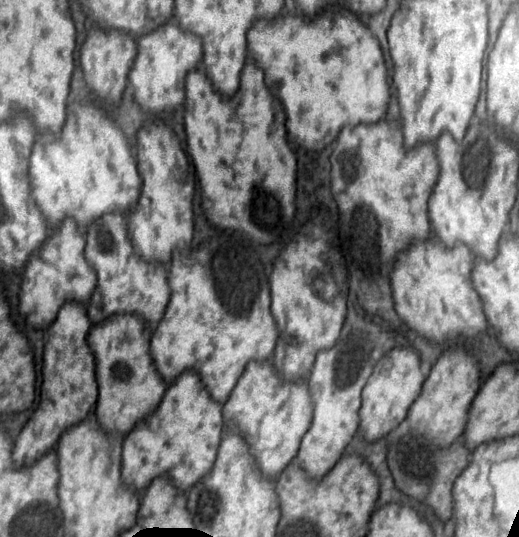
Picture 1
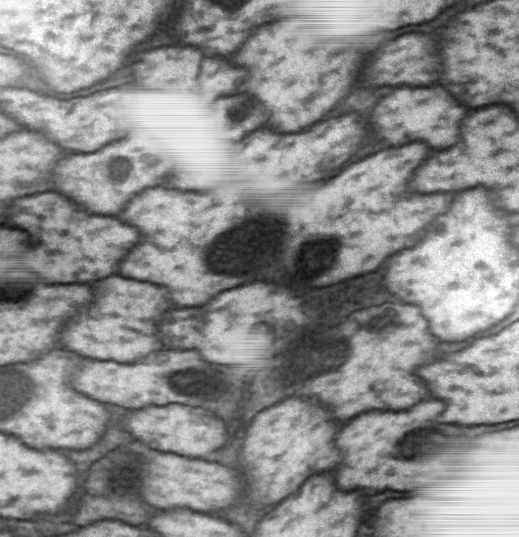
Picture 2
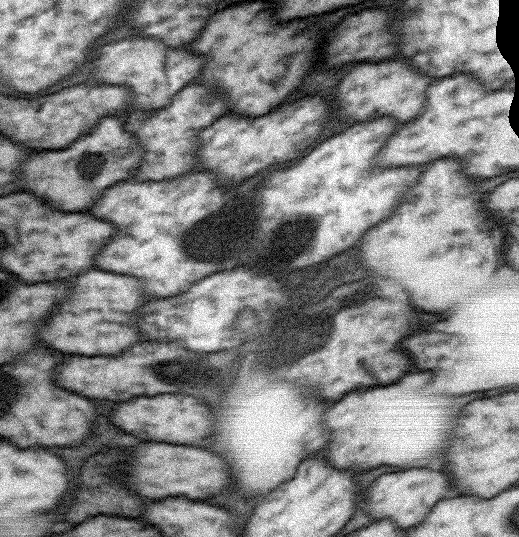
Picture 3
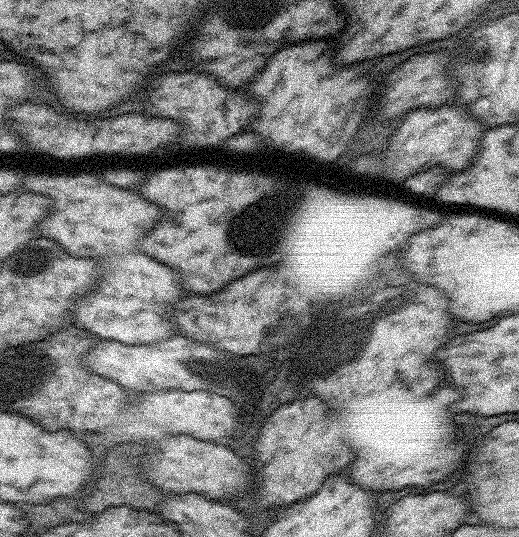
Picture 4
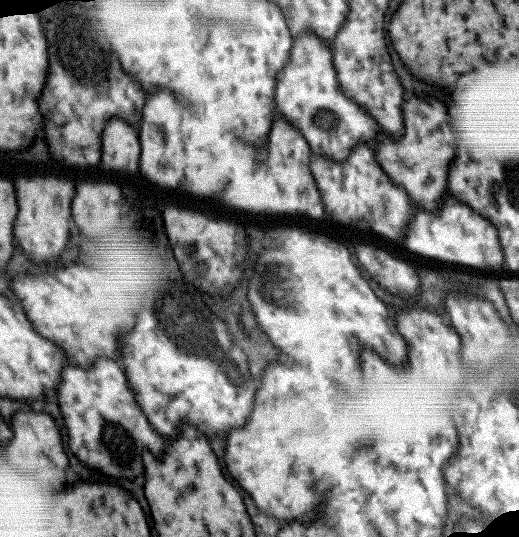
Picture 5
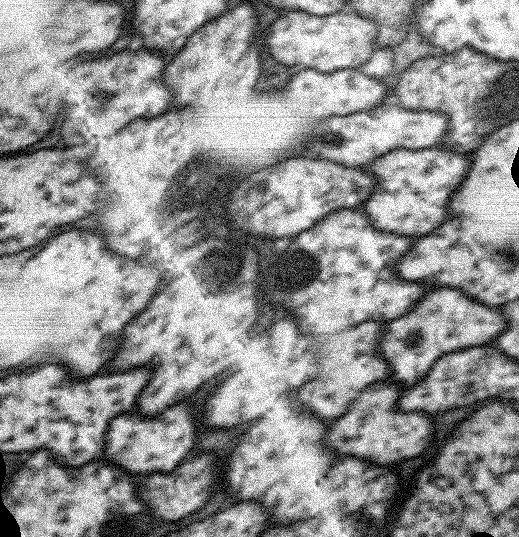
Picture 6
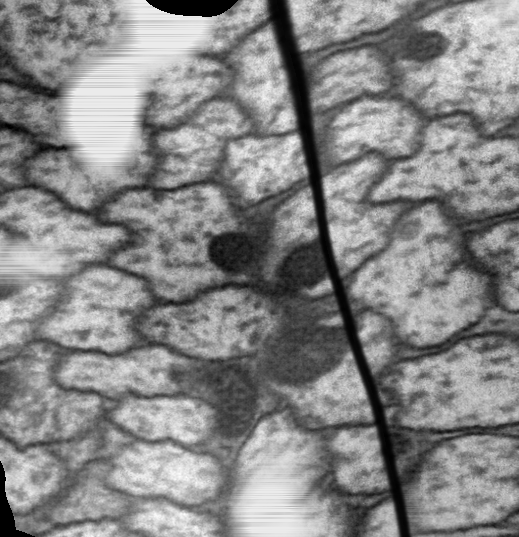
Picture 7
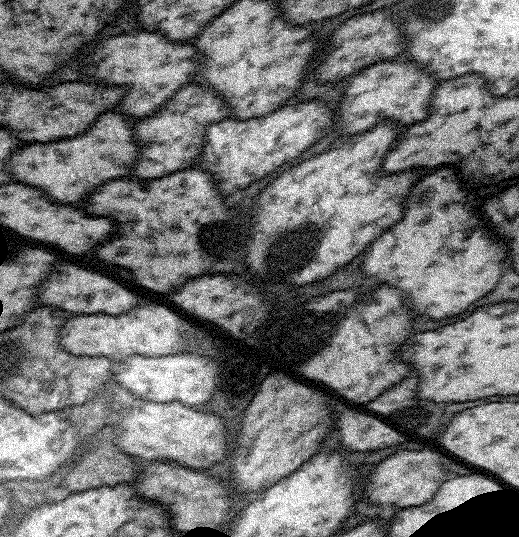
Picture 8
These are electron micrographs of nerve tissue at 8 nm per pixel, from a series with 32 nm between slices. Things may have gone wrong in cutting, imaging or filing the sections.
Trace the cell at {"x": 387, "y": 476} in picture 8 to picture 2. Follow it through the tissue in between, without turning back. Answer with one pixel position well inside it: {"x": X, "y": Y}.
{"x": 410, "y": 524}

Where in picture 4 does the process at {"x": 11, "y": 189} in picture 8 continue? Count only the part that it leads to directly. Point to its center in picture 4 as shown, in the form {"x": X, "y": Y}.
{"x": 88, "y": 216}

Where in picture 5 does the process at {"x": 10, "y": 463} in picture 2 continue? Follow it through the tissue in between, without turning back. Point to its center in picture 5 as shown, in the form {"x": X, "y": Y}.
{"x": 2, "y": 83}

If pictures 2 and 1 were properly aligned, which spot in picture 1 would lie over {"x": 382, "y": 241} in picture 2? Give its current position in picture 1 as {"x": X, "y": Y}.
{"x": 270, "y": 143}

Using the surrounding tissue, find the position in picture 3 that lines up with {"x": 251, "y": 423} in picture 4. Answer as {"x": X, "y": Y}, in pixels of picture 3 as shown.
{"x": 219, "y": 419}

